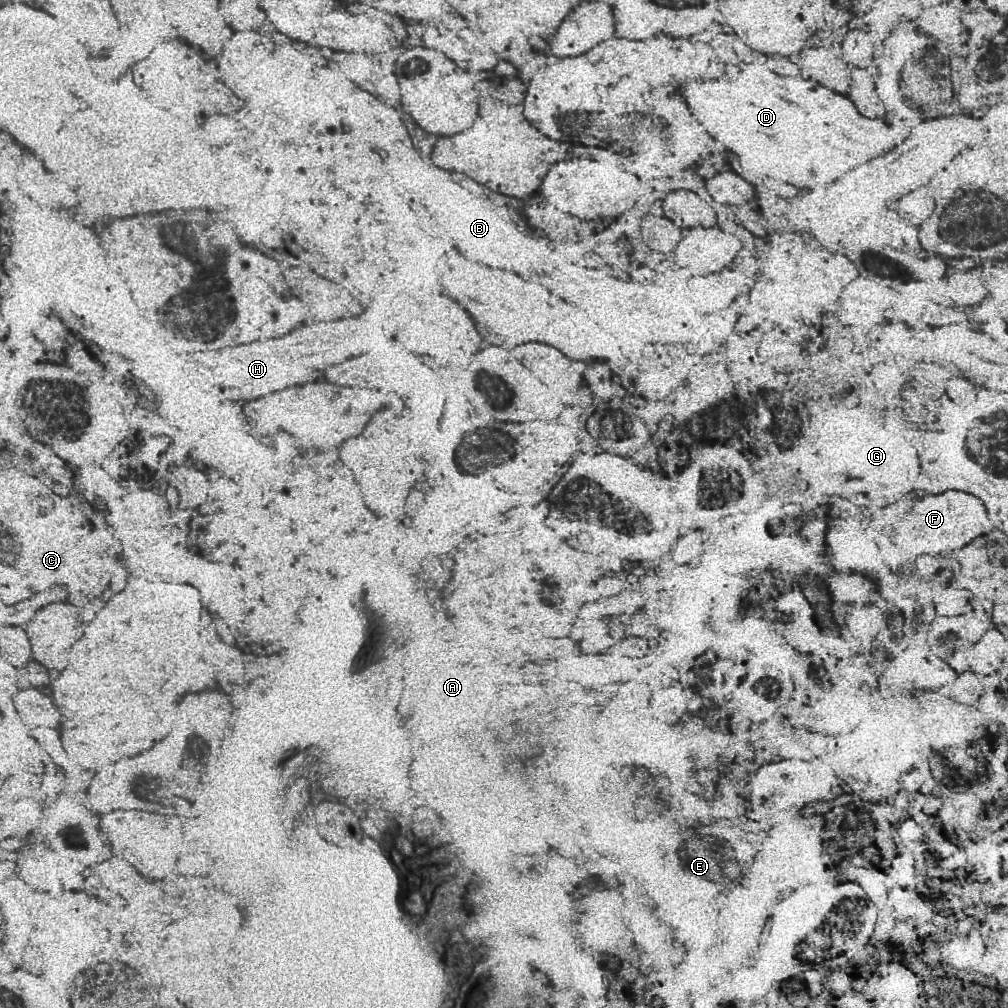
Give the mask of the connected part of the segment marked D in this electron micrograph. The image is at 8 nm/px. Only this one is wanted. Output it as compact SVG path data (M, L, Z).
M746 66L734 80L684 84L682 98L698 124L702 124L704 132L712 140L720 142L730 156L736 156L748 174L758 178L774 178L792 184L798 190L814 190L822 184L838 180L850 168L890 152L894 146L904 142L910 132L908 126L894 114L886 114L886 120L864 118L854 110L846 96L830 92L814 82L804 82L802 78L774 76L762 66Z

